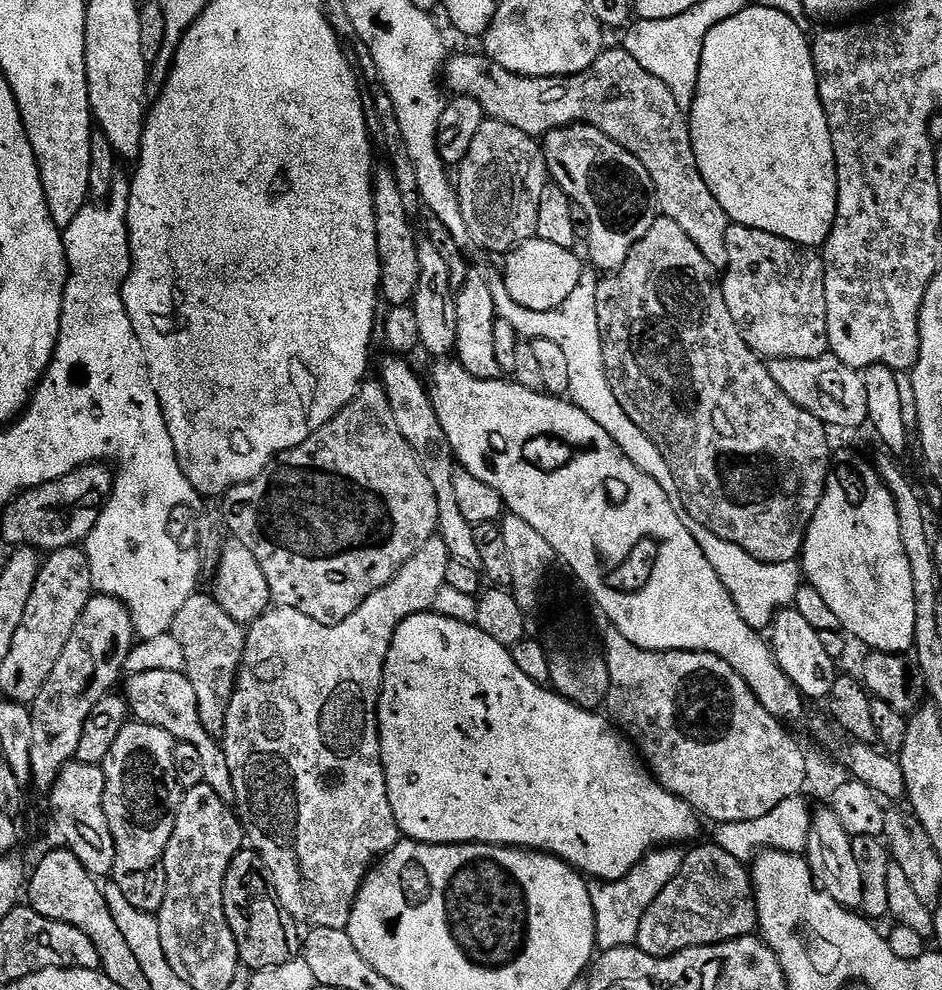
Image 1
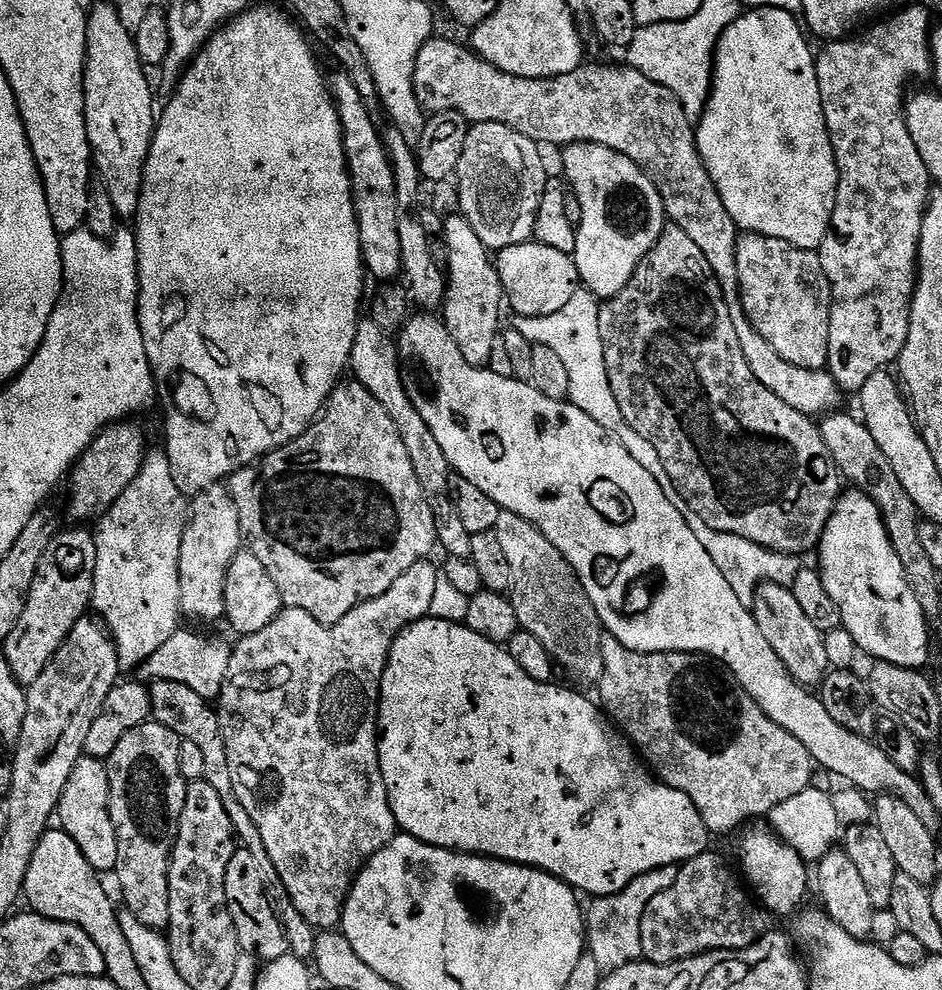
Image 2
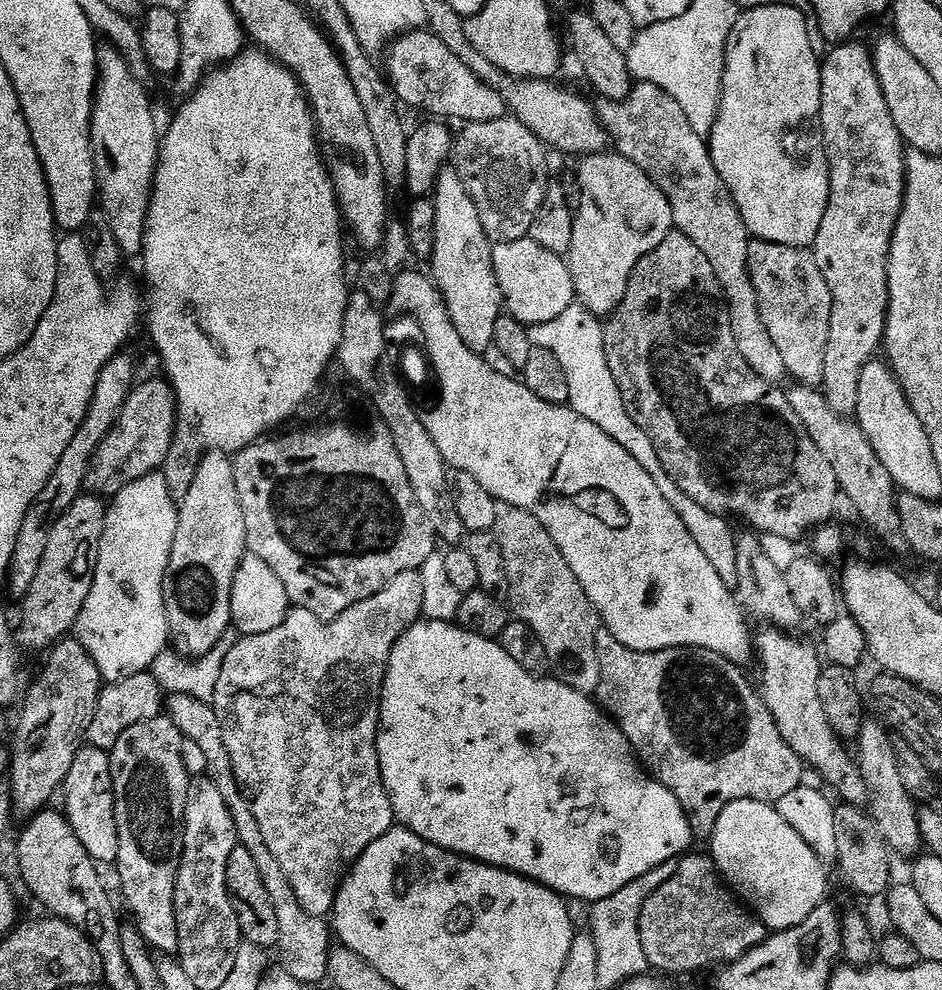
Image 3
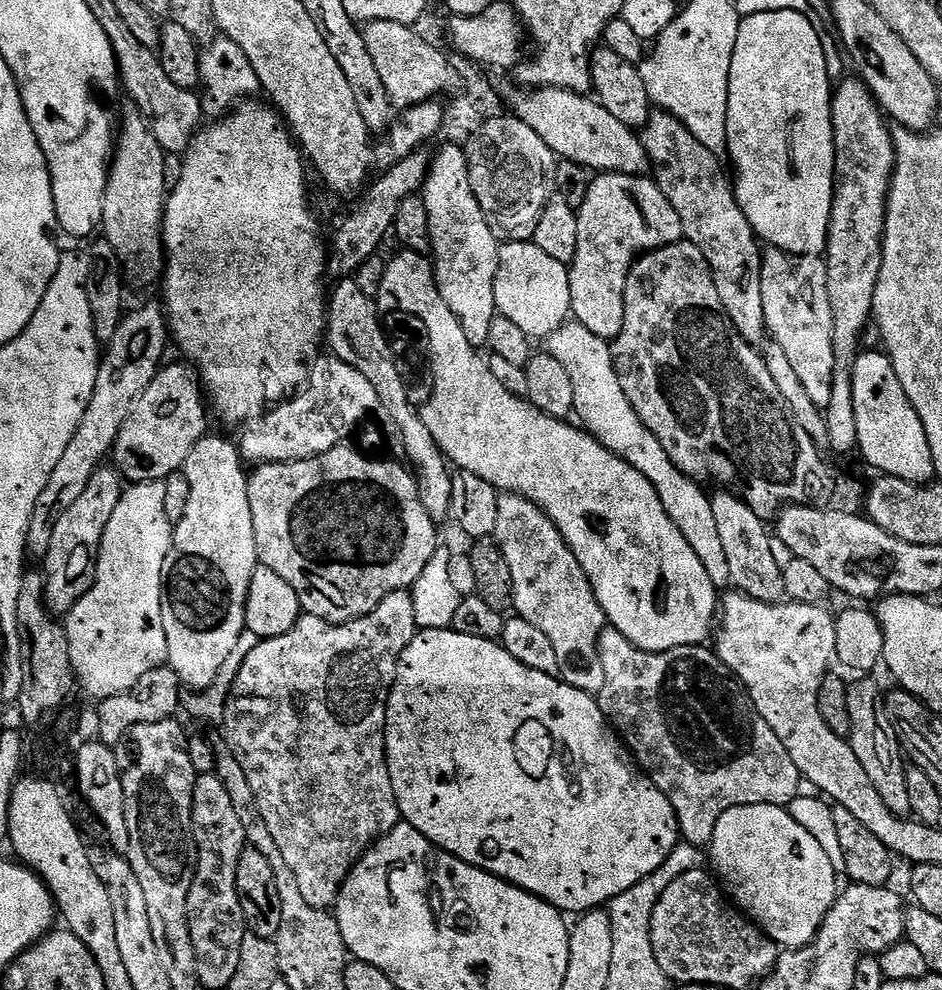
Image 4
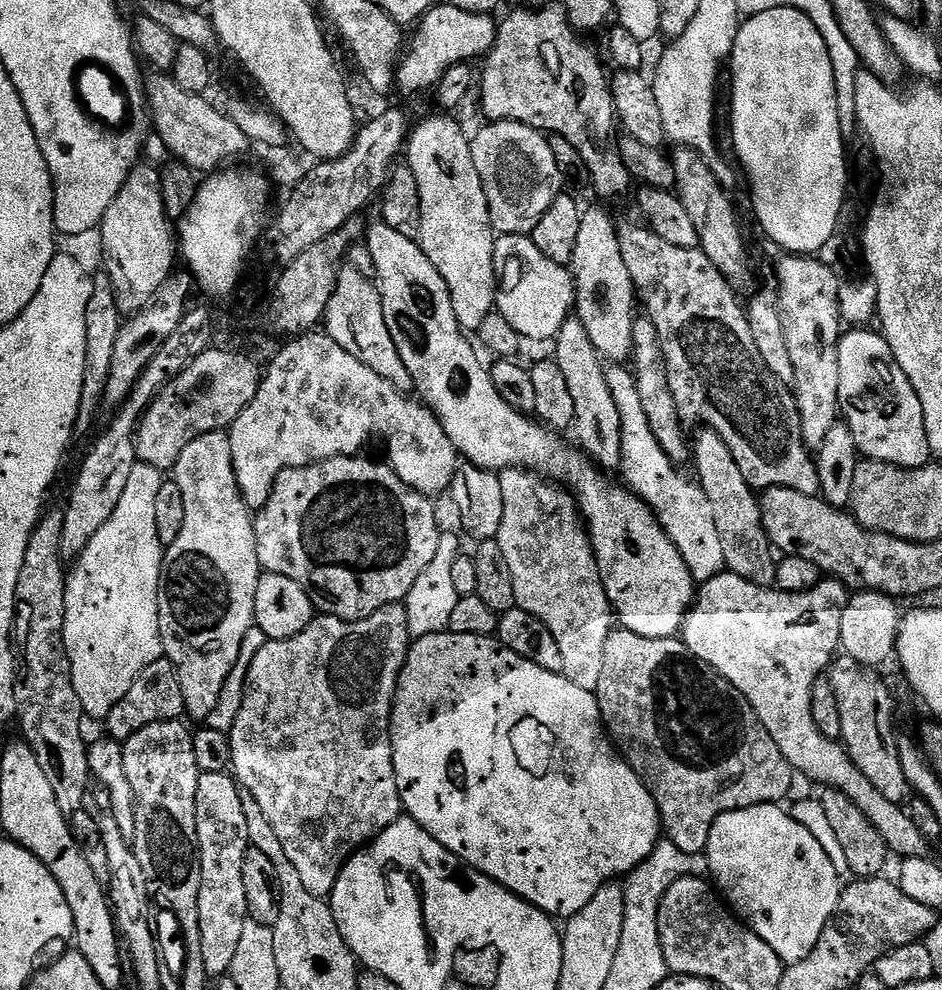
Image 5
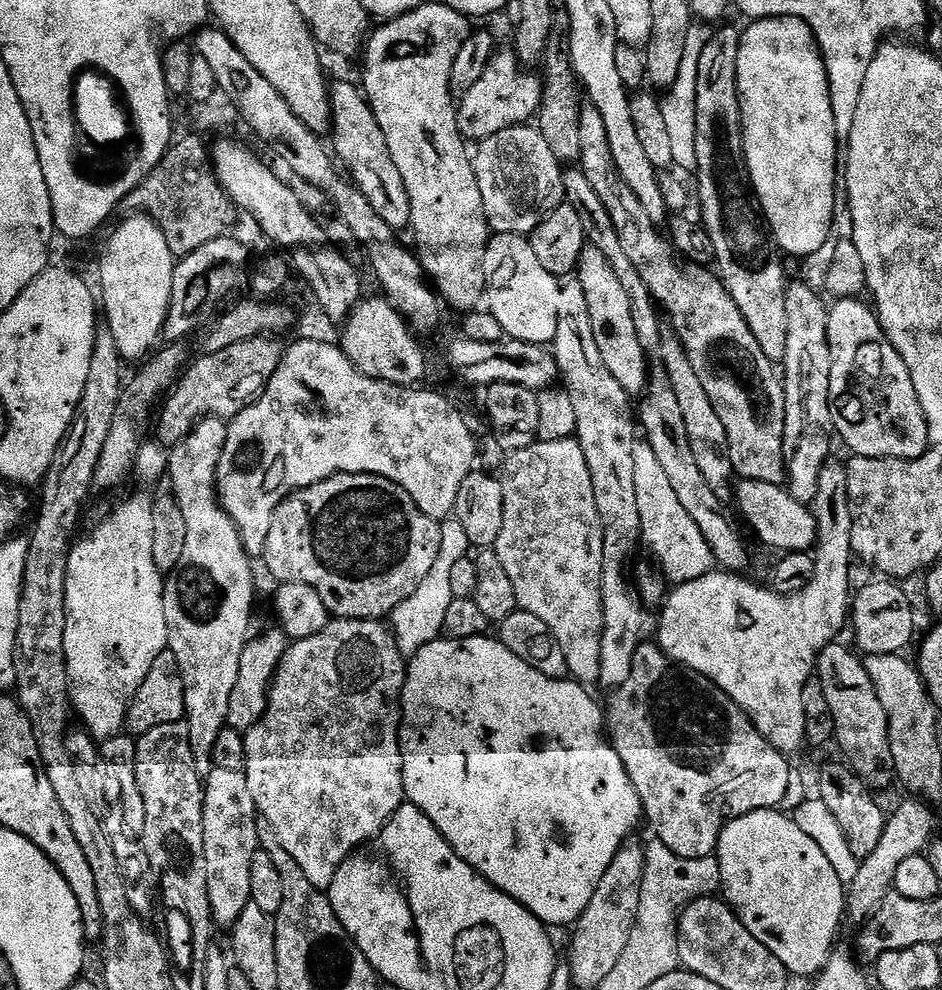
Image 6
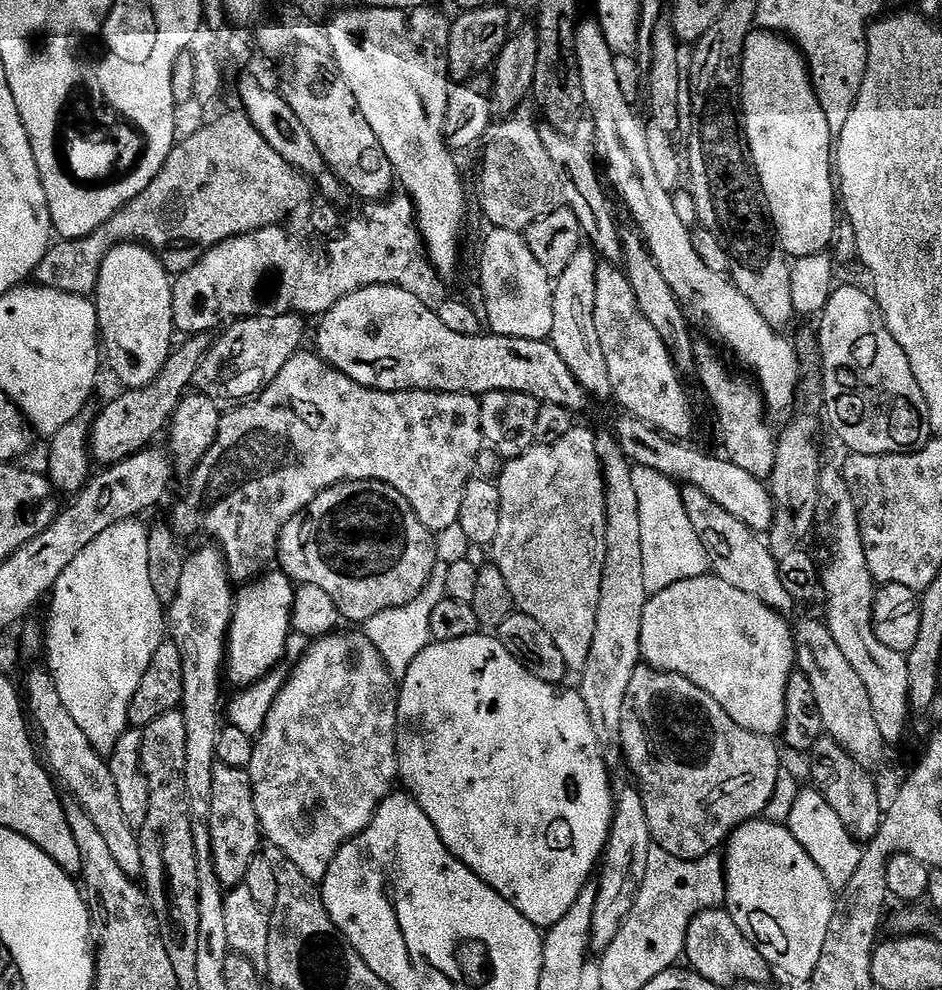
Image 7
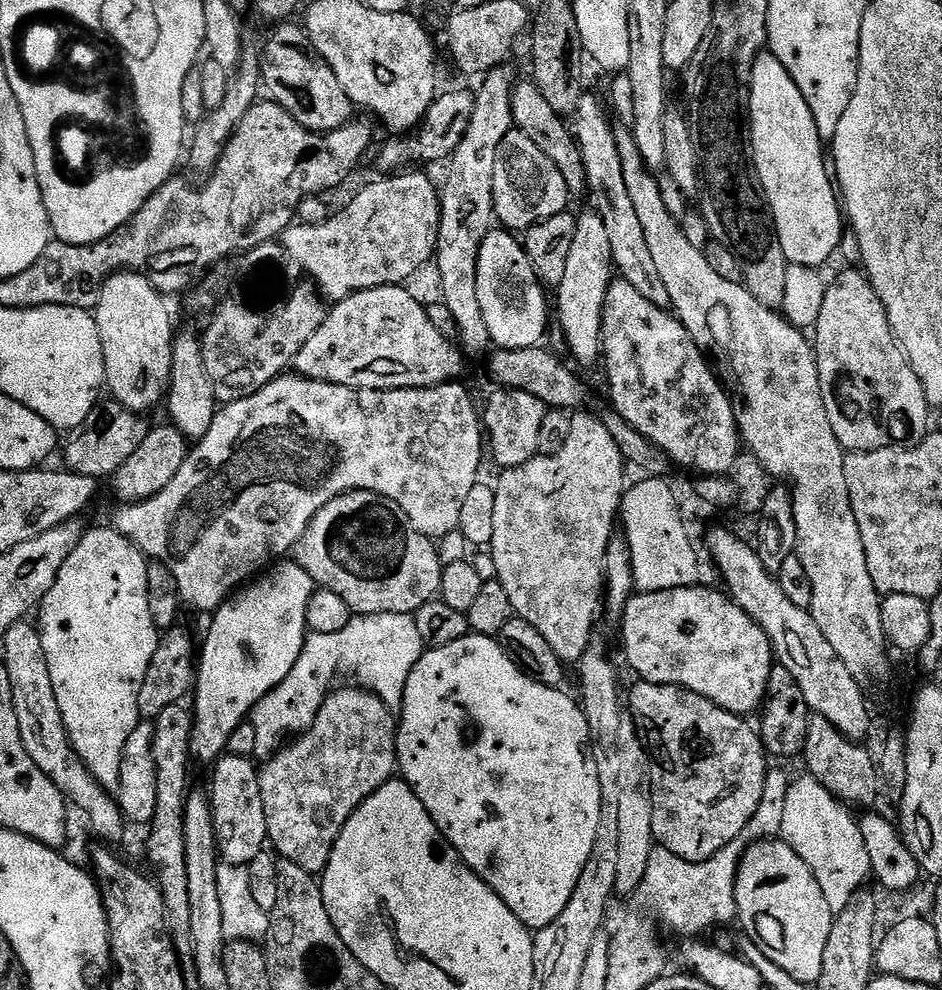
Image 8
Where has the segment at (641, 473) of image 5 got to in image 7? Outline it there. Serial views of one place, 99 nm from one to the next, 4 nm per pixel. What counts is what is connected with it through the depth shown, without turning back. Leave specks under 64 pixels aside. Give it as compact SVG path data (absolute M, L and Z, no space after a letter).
M668 482L661 483L660 492L641 490L638 494L638 518L642 518L642 567L648 593L661 592L678 582L698 578L709 571L708 555L690 526L680 492Z

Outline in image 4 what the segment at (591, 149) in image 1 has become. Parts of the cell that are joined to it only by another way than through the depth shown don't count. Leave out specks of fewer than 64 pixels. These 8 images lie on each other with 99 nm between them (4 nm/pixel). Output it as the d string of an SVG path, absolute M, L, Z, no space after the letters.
M617 172L597 175L578 211L578 250L568 269L575 323L586 326L598 338L615 340L622 330L624 291L632 265L644 253L682 239L682 218L678 218L678 210L670 206L655 179Z

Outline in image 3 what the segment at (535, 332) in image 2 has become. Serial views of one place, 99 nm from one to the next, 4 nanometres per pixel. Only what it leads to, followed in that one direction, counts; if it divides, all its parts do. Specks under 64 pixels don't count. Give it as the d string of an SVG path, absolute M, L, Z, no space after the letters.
M573 306L550 322L531 325L528 337L533 348L554 350L554 353L560 354L558 362L566 366L566 382L570 382L568 404L572 411L579 416L586 414L587 420L604 426L604 432L608 435L614 434L614 420L636 424L626 410L626 402L622 402L622 394L618 394L618 382L614 382L614 374L610 374L610 366L606 362L604 324L599 317L585 308Z

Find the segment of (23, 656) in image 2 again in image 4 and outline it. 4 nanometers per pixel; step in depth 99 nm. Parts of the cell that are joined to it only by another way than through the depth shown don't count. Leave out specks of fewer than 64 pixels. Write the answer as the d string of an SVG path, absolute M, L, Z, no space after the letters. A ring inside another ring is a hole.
M101 466L90 478L86 490L78 494L73 504L56 520L50 534L50 550L42 558L44 602L49 612L67 614L88 592L96 574L94 557L100 549L100 539L118 506L122 495L122 477L115 467ZM108 467L108 468L107 468ZM61 612L61 613L60 613Z

